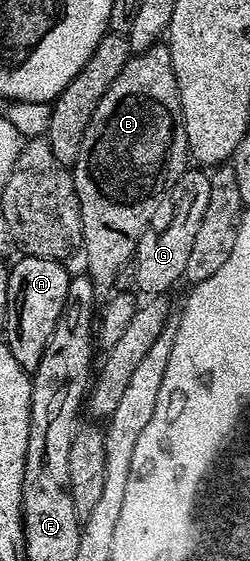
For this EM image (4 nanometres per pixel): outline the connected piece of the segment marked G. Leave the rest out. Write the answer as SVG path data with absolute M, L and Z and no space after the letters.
M189 167L170 187L170 191L158 203L154 219L146 227L142 239L138 239L135 259L137 261L138 283L136 289L144 295L164 295L164 292L184 277L198 227L210 202L210 176L203 168Z

